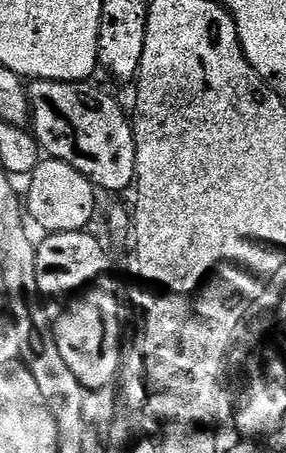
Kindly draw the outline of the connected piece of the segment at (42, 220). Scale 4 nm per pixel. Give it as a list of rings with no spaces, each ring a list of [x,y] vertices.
[[[42,159],[28,177],[29,189],[23,192],[23,208],[28,219],[42,228],[42,233],[83,232],[90,227],[97,212],[98,189],[75,166],[62,160]]]

